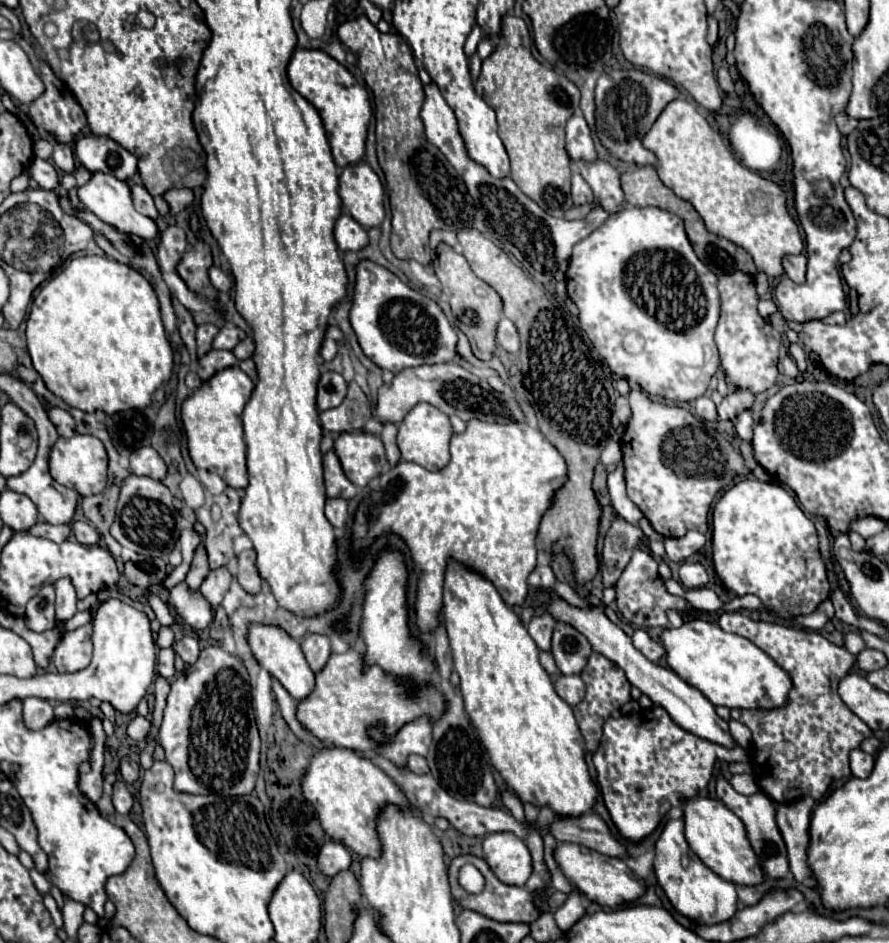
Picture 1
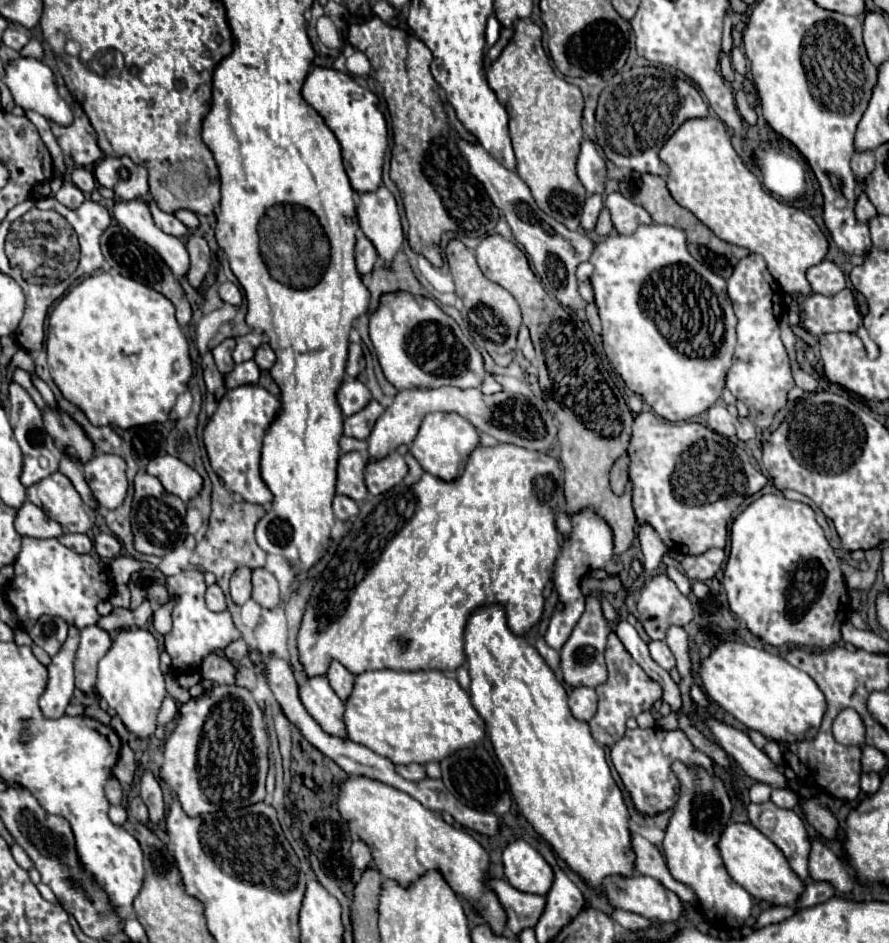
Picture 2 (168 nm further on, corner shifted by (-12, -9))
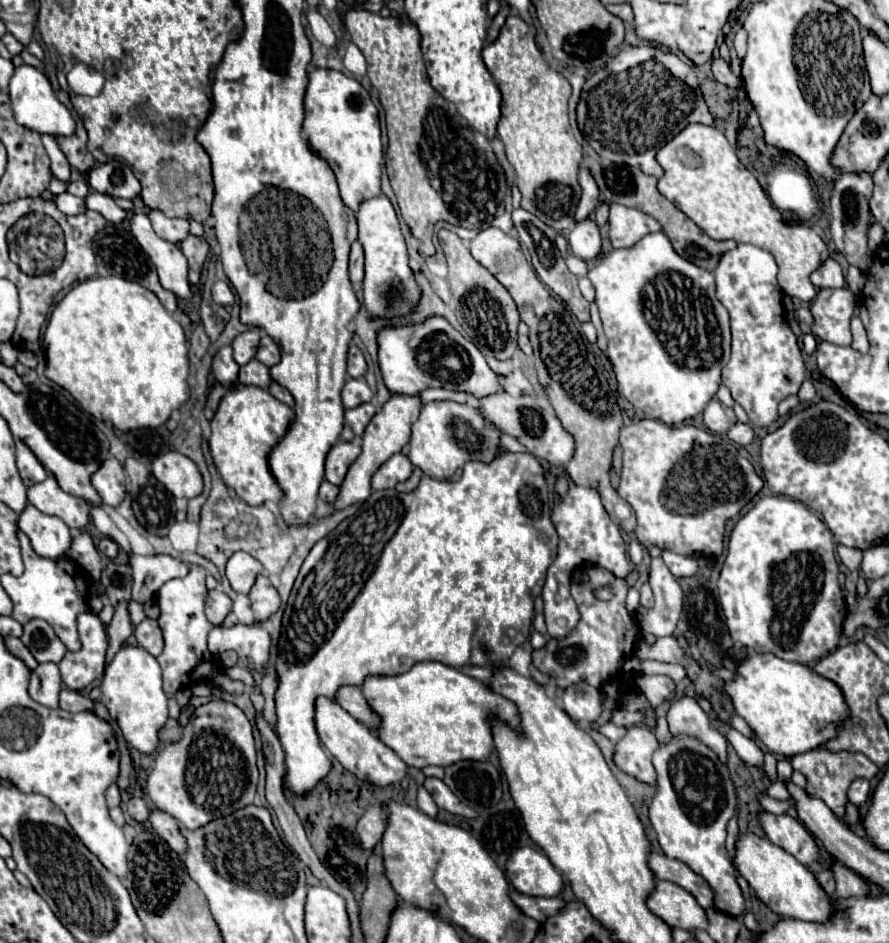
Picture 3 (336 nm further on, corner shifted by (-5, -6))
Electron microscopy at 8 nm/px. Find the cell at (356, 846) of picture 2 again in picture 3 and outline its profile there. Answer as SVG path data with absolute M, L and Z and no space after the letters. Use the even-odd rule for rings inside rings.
M381 804L371 806L361 820L357 822L357 836L359 836L359 848L373 850L375 844L381 840L381 834L385 830L385 812Z

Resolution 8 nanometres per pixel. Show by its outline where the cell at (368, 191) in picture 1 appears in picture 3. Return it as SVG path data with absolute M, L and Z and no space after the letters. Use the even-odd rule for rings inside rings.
M385 194L363 200L357 210L357 226L359 226L359 242L365 250L365 280L363 294L365 306L373 316L403 316L409 314L419 300L419 286L413 278L413 272L407 264L407 248L403 234L399 230L399 220L393 210L393 204Z

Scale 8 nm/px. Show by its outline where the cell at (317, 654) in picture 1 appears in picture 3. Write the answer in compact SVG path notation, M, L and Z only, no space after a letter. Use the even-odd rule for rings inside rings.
M357 686L339 688L339 692L335 692L335 700L341 708L345 708L353 718L363 722L365 726L373 728L379 724L379 718L369 710L369 706L367 706L367 702L365 702L365 698Z

